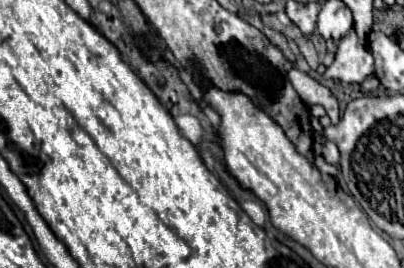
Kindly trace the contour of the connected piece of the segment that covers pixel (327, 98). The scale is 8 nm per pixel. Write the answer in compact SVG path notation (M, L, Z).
M291 69L291 75L289 75L295 91L299 91L299 95L303 95L303 101L305 103L319 103L325 107L329 119L333 123L339 123L339 105L337 105L337 99L333 97L333 93L321 85L319 81L315 81L313 77L309 77L307 73L299 71L299 69Z

